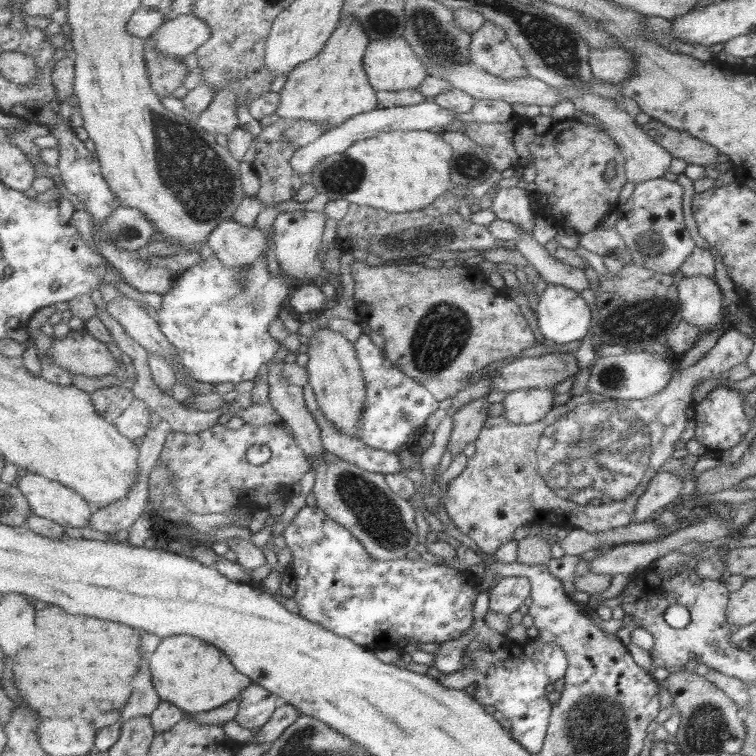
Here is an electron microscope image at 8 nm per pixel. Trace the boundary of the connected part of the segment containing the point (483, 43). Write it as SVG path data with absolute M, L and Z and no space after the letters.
M495 22L487 23L473 34L472 63L505 79L535 77L528 70L519 47L509 38L508 31Z

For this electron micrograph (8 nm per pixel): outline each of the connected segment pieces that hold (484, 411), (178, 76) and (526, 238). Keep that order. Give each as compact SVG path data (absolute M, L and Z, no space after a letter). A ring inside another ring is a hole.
M487 397L465 404L455 415L455 430L449 444L453 455L466 450L471 442L476 443L483 434L490 416L491 402Z
M153 36L146 39L147 44L147 63L151 74L152 86L161 96L173 96L174 92L184 86L186 76L190 74L190 68L184 65L183 58L176 58L169 54L164 54L157 49Z
M518 228L516 242L518 250L522 251L530 259L531 264L535 266L548 284L568 286L579 293L590 289L590 286L592 286L584 269L568 265L566 262L554 258L534 238L533 232L526 232L526 230Z

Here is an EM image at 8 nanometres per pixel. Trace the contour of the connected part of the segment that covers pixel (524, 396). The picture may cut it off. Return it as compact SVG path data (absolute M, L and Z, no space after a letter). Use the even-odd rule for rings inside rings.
M530 388L507 393L503 402L506 415L513 423L536 424L544 420L555 407L554 388Z

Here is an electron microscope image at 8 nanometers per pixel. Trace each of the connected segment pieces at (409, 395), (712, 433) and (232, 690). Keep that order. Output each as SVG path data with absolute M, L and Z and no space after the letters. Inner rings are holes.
M363 333L356 342L356 348L368 383L368 400L362 415L360 439L378 450L395 453L404 444L409 445L414 435L426 434L424 426L428 418L440 408L440 400L424 383L400 370L369 335Z
M720 385L710 392L700 403L694 404L691 417L696 421L696 439L703 444L707 450L728 450L736 444L740 444L744 436L752 426L744 413L744 404L748 404L745 397L746 392L740 389L732 389L725 385Z
M188 634L164 638L152 656L154 682L163 701L172 702L186 714L210 712L241 698L254 685L250 676L238 671L232 660L219 647Z

